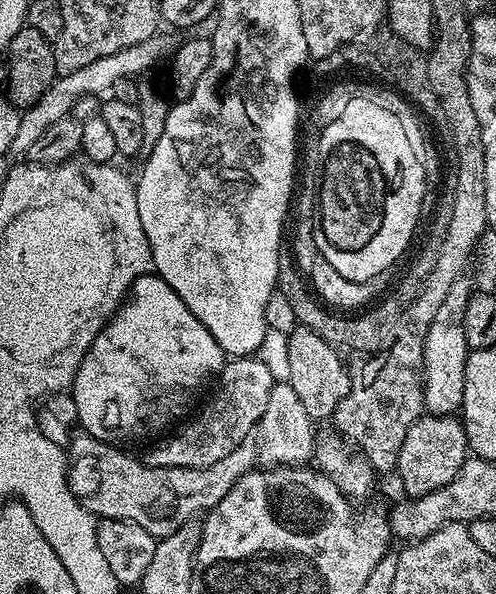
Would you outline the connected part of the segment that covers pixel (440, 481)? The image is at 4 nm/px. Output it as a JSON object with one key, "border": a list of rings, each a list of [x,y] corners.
{"border":[[[423,415],[407,431],[407,439],[403,439],[403,447],[399,451],[399,459],[395,470],[396,476],[401,476],[401,485],[410,498],[422,497],[455,479],[463,467],[465,458],[470,456],[469,440],[465,434],[465,426],[453,415]]]}

